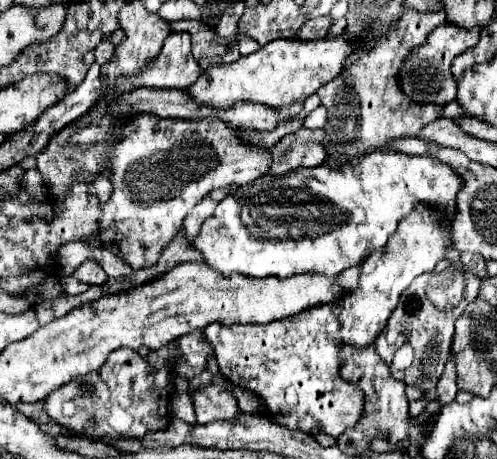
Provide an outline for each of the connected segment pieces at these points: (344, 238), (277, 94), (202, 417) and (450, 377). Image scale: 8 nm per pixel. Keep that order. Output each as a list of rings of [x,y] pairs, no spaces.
[[[375,150],[367,156],[361,156],[361,158],[355,158],[351,160],[349,166],[343,166],[341,170],[331,170],[329,166],[315,166],[315,168],[299,168],[295,172],[289,172],[287,176],[277,176],[277,178],[261,178],[261,180],[255,180],[255,182],[249,182],[245,184],[243,188],[239,188],[239,192],[233,196],[227,196],[215,210],[215,214],[211,218],[207,218],[201,226],[201,232],[199,236],[195,238],[195,248],[203,254],[207,266],[211,268],[217,268],[219,272],[223,272],[223,276],[229,276],[231,272],[243,272],[245,276],[279,276],[279,278],[285,278],[285,276],[293,276],[293,274],[321,274],[321,276],[337,276],[339,272],[343,272],[345,268],[353,268],[357,266],[359,262],[363,262],[363,258],[367,258],[367,254],[371,250],[381,250],[389,236],[395,234],[399,222],[403,218],[407,218],[413,208],[417,204],[427,204],[435,210],[441,210],[443,218],[445,220],[453,220],[457,216],[457,192],[463,190],[463,178],[445,162],[437,160],[437,158],[431,158],[431,156],[409,156],[409,154],[401,154],[401,152],[393,152],[393,150]]]
[[[347,34],[335,38],[321,40],[273,40],[271,44],[259,48],[249,56],[241,56],[241,60],[233,64],[217,64],[207,68],[195,84],[191,84],[189,94],[199,104],[207,104],[213,108],[229,108],[235,102],[257,102],[267,104],[271,108],[283,108],[287,104],[309,98],[317,92],[319,86],[327,84],[351,62],[353,42]]]
[[[217,384],[191,390],[191,402],[195,408],[197,424],[209,424],[215,420],[233,420],[239,412],[237,400],[231,392],[223,390]]]
[[[451,354],[449,362],[445,364],[445,370],[443,370],[443,376],[439,378],[439,384],[437,384],[437,398],[439,398],[439,410],[453,402],[455,400],[455,394],[457,394],[457,372],[455,372],[455,358]]]

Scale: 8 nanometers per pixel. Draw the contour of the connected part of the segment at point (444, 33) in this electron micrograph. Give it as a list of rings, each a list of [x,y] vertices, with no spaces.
[[[453,24],[437,26],[429,34],[429,40],[407,58],[403,72],[401,72],[403,92],[407,92],[407,96],[413,96],[413,100],[417,100],[417,102],[447,104],[447,102],[455,100],[455,84],[457,82],[451,76],[451,62],[455,56],[473,48],[479,42],[479,36],[481,36],[481,28],[467,30],[467,28],[453,26]]]

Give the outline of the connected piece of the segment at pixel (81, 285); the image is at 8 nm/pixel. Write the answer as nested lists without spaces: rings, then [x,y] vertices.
[[[63,276],[63,278],[61,278],[61,286],[63,286],[63,290],[65,290],[67,294],[81,294],[81,292],[89,290],[89,284],[87,284],[87,282],[79,282],[79,280],[75,280],[73,276]]]

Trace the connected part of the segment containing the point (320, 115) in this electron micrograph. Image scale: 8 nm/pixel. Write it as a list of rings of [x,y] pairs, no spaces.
[[[319,106],[319,108],[315,108],[311,114],[307,114],[305,116],[305,128],[321,128],[323,126],[323,122],[325,122],[325,110],[323,110],[323,106]]]

